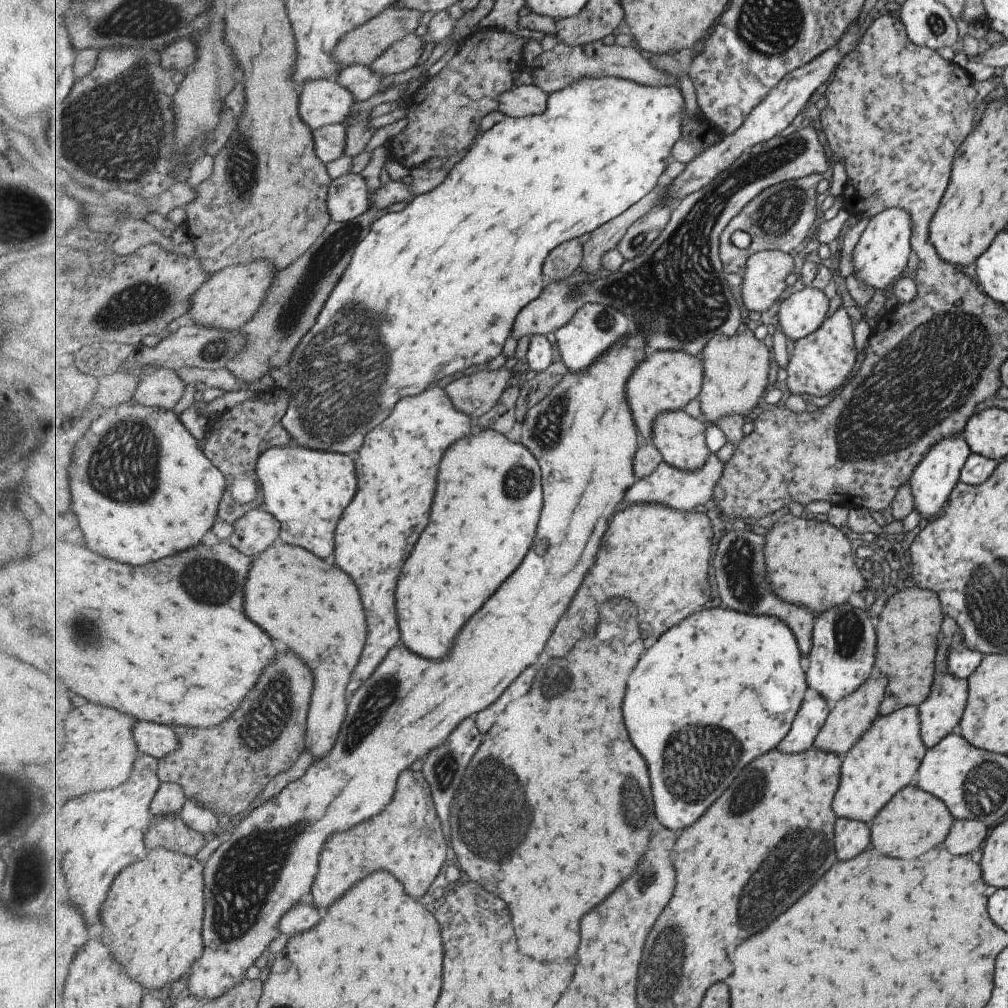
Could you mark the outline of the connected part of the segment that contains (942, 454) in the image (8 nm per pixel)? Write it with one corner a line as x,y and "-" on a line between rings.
961,433
957,436
941,438
939,442
935,442
909,475
908,482
911,496
913,496
912,510
915,510
919,516
923,516
925,520
933,520
939,516
941,510
945,508
949,492
953,490
958,481
959,471
969,453
970,450

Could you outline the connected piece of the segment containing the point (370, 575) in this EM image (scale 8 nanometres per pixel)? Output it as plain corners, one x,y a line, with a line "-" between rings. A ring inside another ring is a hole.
435,385
419,396
399,402
385,420
385,426
377,426
365,440
357,460
357,498
345,512
345,518
341,518
335,550
337,564
353,576
357,586
363,586
363,602
365,610
369,610
369,644
349,682
349,700
377,670
391,648
401,642
395,606
397,580
419,536
431,522
429,516
443,454
469,432
469,414
457,410
448,391

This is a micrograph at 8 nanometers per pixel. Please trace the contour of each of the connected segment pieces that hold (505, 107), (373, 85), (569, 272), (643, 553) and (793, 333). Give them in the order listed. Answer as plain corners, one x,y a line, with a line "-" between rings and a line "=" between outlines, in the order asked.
521,85
501,94
499,111
507,117
527,118
527,116
545,114
549,94
542,88
=
353,65
341,70
336,81
345,88
352,90
356,102
365,102
381,91
381,84
386,78
371,70
368,66
=
575,238
573,242
557,246
557,250
549,254
549,262
545,262
545,274
551,283
567,281
579,273
585,256
583,246
579,238
=
639,504
619,512
613,520
613,530
609,530
609,538
605,538
607,544
605,550
601,550
601,558
597,558
597,566
589,570
585,586
581,586
577,598
573,598
569,614
557,624
557,634
553,634
547,648
559,658
569,656
575,640
579,640
579,632
583,632
587,624
593,624
595,630
601,606
615,596
633,598
633,602
641,606
641,634
645,634
649,646
669,628
700,612
711,600
712,557
717,538
714,531
709,516
694,510
=
816,287
793,292
780,303
778,322
781,331
797,342
820,328
827,312
827,298

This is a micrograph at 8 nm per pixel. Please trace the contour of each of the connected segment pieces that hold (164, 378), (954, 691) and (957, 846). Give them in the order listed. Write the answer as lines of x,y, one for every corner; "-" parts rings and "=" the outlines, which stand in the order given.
167,367
156,369
142,377
134,392
134,401
151,408
173,410
181,400
186,385
181,380
181,374
176,374
175,370
=
935,662
935,678
927,698
919,704
919,738
926,749
935,746
944,736
956,731
967,698
967,680
965,678
955,678
949,672
945,672
945,662
=
955,820
947,838
945,850
951,854
967,854
979,848
987,834
987,827
979,820

